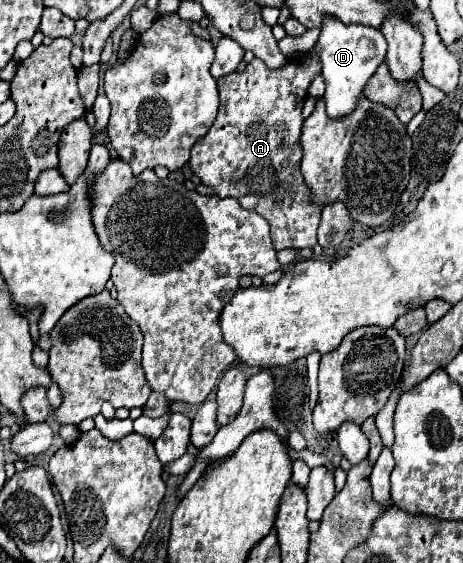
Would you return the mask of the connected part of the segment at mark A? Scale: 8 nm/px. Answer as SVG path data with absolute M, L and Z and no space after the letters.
M312 51L308 53L308 61L302 65L300 61L288 61L282 69L268 69L260 59L254 59L242 73L230 73L218 79L220 91L220 109L214 125L208 129L204 139L198 139L192 147L190 167L200 177L200 181L220 197L234 197L246 209L258 211L270 225L270 235L274 249L302 249L314 247L316 231L320 225L322 205L312 201L312 191L302 179L300 173L300 131L302 131L302 103L306 97L306 89L310 81L320 73L320 63L314 59Z

